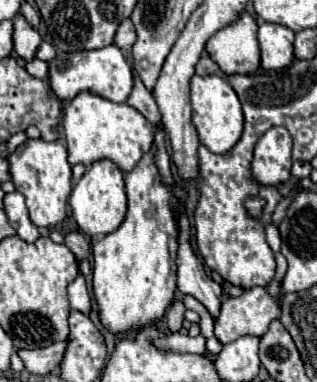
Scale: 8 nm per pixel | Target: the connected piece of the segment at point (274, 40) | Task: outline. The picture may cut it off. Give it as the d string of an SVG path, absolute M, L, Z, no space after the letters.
M262 22L258 28L262 68L280 70L294 60L294 32L282 24Z

